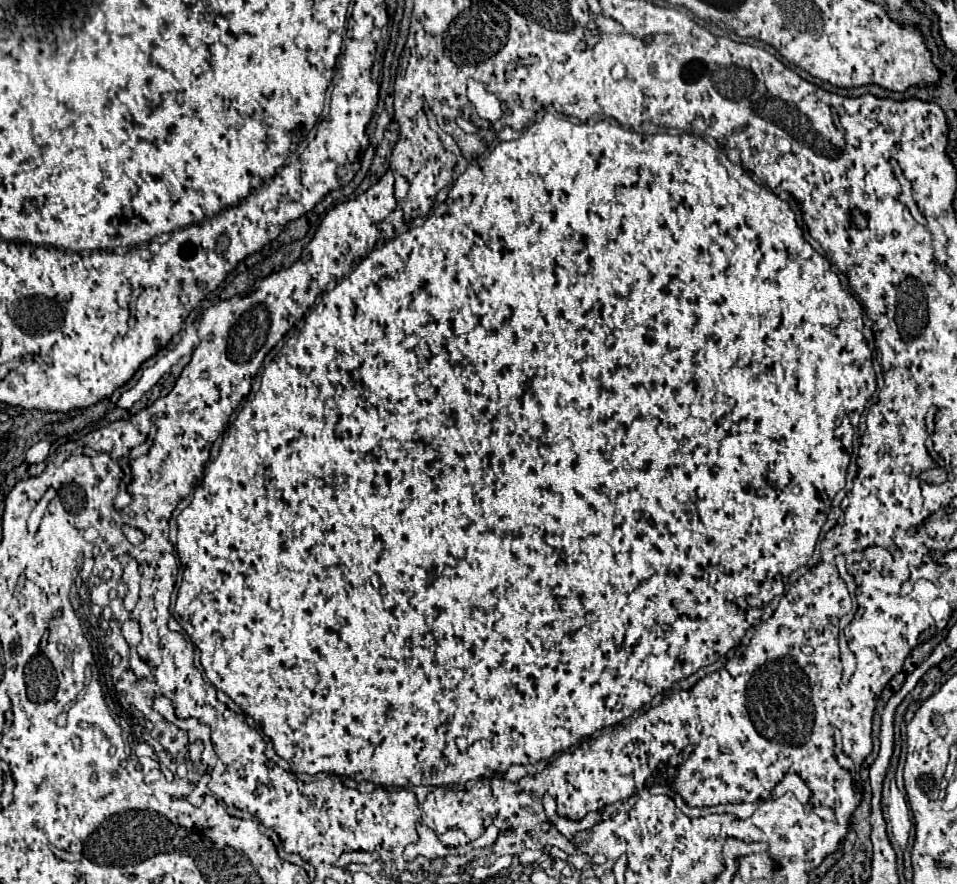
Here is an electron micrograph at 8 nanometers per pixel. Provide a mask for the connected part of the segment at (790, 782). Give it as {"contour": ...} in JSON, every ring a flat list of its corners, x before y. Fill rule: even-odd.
{"contour":[[786,774,784,780,771,790,771,799,776,799,786,792,792,792,802,804,808,804,810,801,810,790,806,782,796,774]]}

